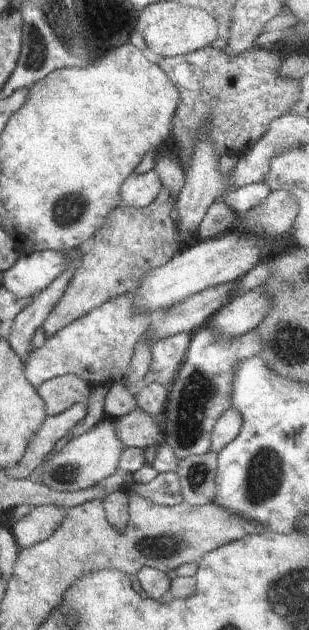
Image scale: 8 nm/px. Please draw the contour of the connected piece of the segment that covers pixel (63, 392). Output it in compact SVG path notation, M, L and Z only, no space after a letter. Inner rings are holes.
M67 374L49 379L37 388L37 393L45 402L47 416L60 414L73 404L87 403L91 386L75 374Z

